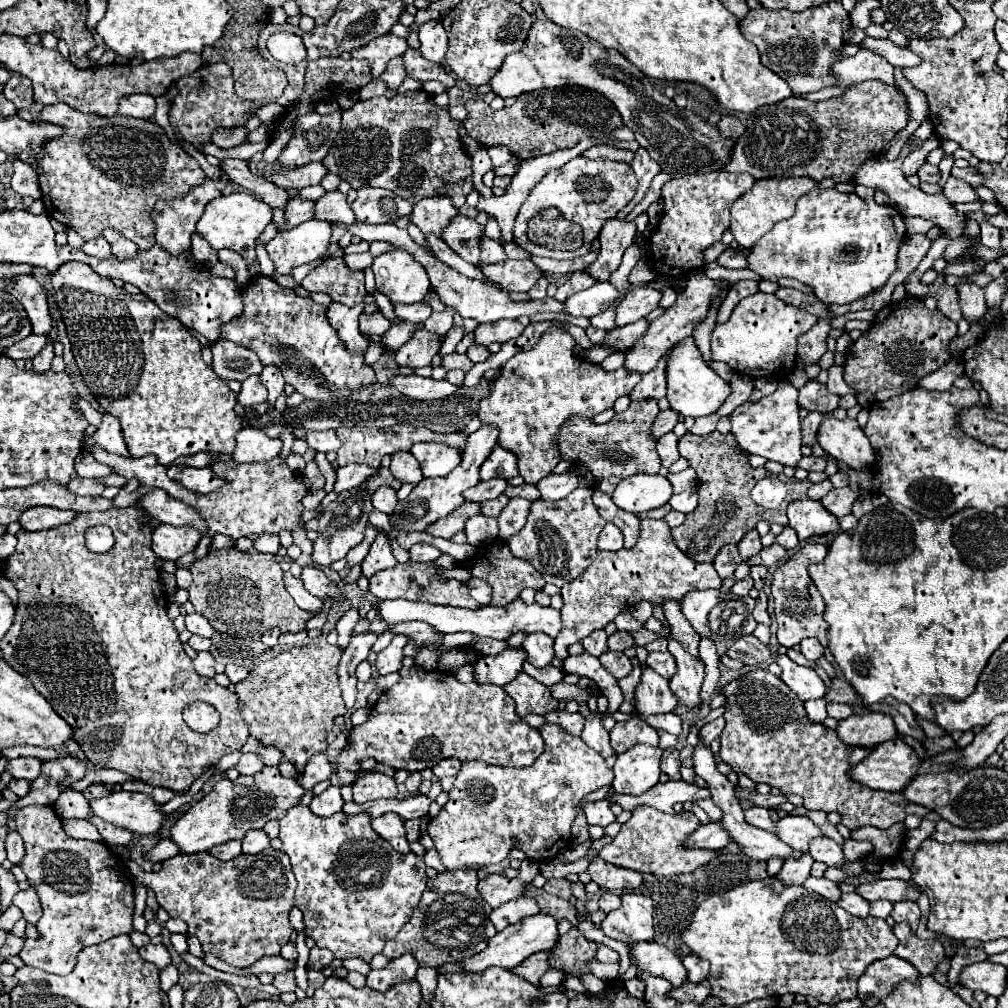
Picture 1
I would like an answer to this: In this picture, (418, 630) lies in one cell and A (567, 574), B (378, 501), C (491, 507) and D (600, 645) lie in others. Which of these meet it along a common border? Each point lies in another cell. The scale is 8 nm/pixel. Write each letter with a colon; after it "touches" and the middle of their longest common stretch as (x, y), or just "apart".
A: apart
B: apart
C: apart
D: apart

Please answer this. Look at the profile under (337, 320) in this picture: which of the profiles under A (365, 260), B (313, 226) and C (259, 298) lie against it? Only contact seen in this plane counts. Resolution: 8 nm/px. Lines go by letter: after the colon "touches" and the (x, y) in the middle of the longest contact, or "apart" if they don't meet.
A: apart
B: apart
C: touches (339, 336)

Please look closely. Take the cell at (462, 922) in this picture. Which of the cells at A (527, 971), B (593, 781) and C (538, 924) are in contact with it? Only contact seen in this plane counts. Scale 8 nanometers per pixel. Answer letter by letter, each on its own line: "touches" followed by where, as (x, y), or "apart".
A: apart
B: touches (458, 869)
C: touches (480, 951)

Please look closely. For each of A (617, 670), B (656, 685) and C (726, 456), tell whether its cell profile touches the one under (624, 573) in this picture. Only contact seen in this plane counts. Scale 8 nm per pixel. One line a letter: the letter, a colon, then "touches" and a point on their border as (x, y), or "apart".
A: apart
B: apart
C: touches (684, 553)

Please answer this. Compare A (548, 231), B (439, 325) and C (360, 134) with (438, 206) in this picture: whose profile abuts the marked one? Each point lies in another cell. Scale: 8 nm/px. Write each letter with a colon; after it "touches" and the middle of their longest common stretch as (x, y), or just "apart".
A: apart
B: apart
C: touches (439, 195)

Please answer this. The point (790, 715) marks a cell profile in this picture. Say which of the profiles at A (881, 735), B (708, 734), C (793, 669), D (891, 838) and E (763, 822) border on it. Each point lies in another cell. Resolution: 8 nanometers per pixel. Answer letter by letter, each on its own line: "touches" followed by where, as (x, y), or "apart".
A: touches (848, 743)
B: touches (724, 726)
C: touches (790, 689)
D: touches (877, 827)
E: apart

